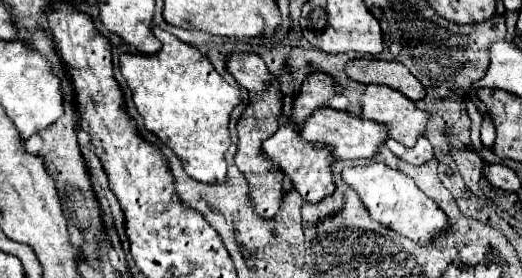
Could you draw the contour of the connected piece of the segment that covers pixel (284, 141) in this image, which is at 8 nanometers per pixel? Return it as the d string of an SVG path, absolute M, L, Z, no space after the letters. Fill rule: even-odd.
M291 116L291 122L289 124L283 124L279 126L279 130L267 138L261 146L265 158L269 158L271 162L277 162L277 166L281 168L281 172L293 182L293 188L307 200L307 202L319 202L323 200L325 196L333 194L333 180L331 180L331 162L333 162L333 156L331 156L331 150L329 146L313 146L313 144L307 144L307 142L301 142L299 134L295 132L295 124L301 122L303 116Z

